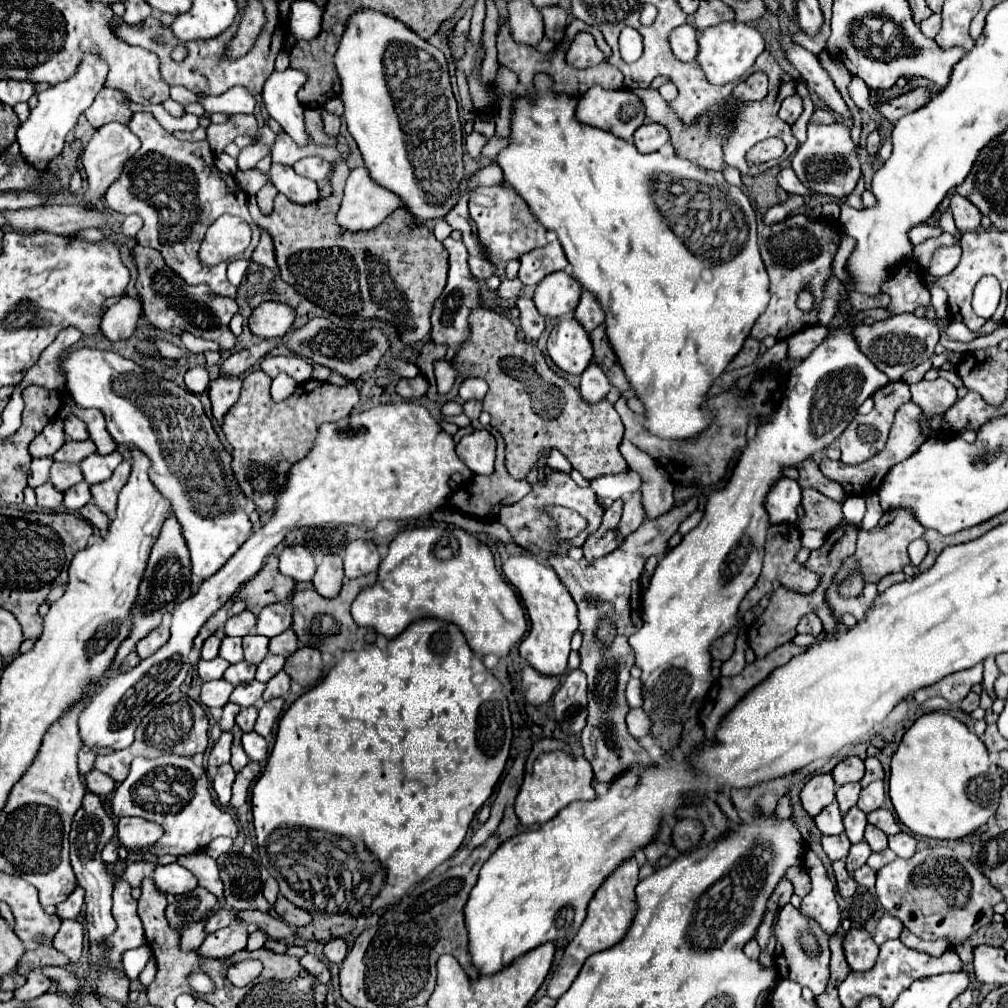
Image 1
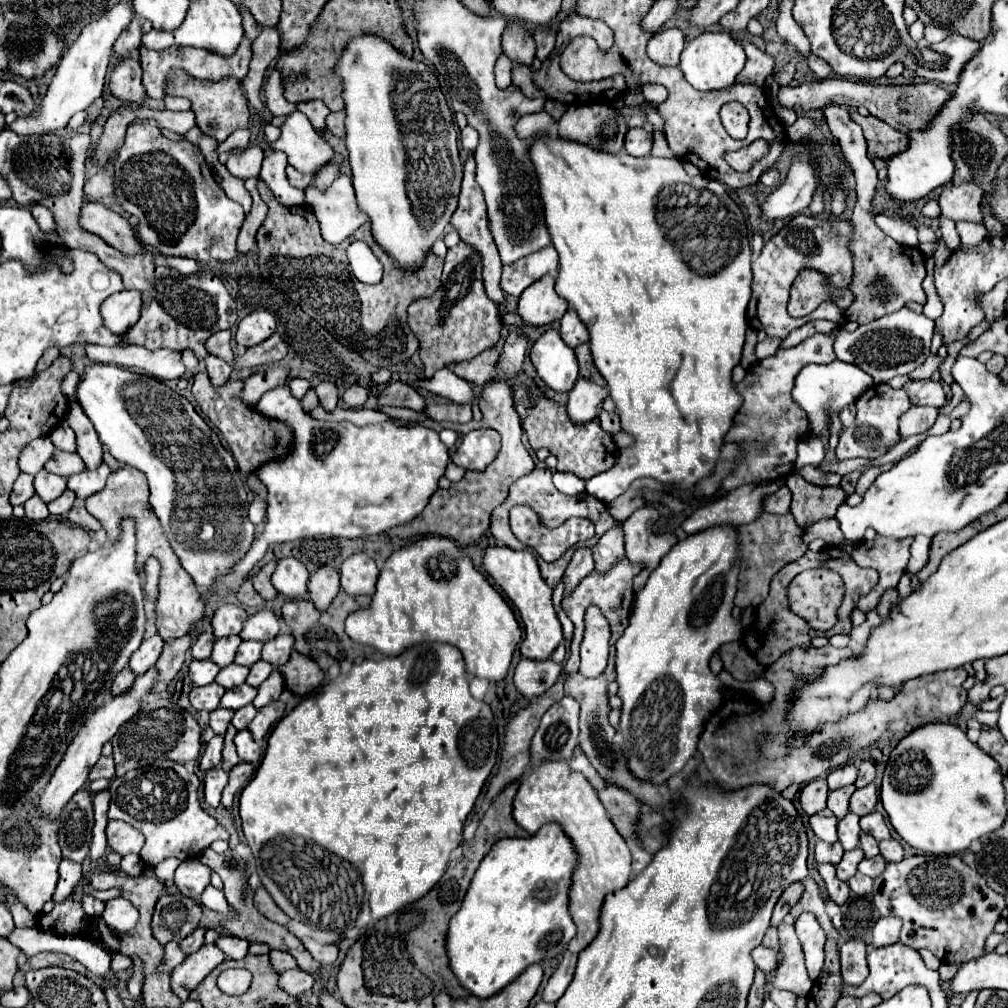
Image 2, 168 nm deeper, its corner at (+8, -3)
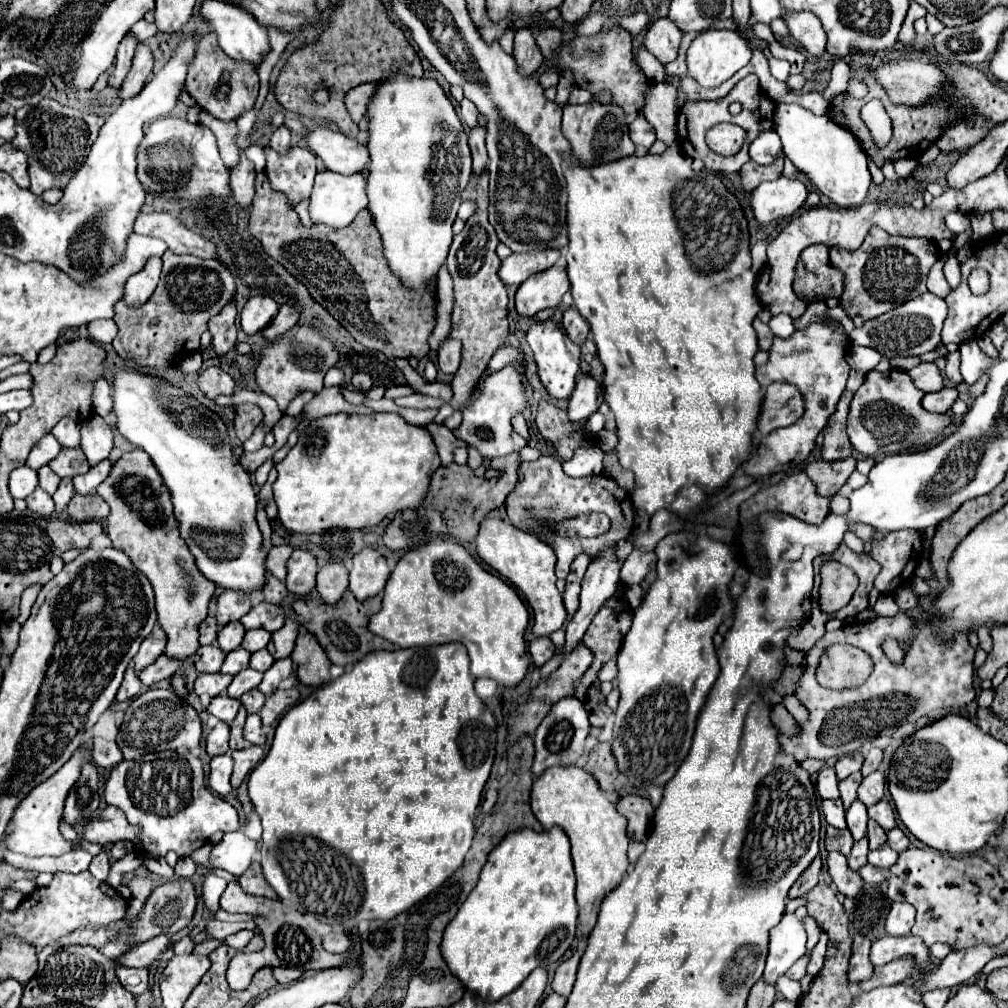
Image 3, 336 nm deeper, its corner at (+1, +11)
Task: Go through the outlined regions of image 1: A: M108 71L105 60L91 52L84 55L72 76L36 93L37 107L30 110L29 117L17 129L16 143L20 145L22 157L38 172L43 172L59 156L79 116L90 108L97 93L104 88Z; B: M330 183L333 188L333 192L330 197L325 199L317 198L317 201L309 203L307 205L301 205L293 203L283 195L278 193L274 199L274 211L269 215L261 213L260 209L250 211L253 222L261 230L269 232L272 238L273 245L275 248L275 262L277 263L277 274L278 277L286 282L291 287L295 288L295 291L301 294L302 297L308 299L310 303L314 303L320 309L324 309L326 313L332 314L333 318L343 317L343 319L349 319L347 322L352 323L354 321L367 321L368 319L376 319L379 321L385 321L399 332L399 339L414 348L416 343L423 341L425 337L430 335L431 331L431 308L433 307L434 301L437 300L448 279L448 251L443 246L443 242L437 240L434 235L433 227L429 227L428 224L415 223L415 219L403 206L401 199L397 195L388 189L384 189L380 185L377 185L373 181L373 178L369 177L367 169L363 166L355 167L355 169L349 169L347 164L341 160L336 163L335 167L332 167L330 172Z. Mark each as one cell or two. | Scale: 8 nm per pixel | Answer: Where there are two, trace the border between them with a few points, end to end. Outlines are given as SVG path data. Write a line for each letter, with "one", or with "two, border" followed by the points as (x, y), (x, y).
A: one
B: two, border (350, 170), (335, 216), (336, 222), (347, 231), (373, 228), (395, 208), (402, 206)

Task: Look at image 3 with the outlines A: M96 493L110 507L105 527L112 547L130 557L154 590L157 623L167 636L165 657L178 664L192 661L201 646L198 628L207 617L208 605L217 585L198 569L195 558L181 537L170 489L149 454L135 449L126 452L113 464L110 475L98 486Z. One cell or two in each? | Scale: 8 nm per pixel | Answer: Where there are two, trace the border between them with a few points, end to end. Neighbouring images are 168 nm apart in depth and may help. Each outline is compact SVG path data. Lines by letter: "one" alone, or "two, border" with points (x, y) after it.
A: one

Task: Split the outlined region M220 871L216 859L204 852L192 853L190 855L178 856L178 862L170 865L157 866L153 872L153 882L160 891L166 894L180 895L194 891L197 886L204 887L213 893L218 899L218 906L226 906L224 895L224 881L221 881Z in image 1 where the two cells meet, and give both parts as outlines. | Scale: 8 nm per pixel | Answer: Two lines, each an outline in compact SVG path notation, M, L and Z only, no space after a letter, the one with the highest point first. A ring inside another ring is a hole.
M197 852L178 856L178 862L195 874L198 886L204 887L217 897L219 907L226 906L224 881L221 881L222 876L220 876L216 859L211 858L207 853Z
M179 862L157 866L152 876L154 885L166 894L180 895L190 893L198 886L197 878L191 870Z

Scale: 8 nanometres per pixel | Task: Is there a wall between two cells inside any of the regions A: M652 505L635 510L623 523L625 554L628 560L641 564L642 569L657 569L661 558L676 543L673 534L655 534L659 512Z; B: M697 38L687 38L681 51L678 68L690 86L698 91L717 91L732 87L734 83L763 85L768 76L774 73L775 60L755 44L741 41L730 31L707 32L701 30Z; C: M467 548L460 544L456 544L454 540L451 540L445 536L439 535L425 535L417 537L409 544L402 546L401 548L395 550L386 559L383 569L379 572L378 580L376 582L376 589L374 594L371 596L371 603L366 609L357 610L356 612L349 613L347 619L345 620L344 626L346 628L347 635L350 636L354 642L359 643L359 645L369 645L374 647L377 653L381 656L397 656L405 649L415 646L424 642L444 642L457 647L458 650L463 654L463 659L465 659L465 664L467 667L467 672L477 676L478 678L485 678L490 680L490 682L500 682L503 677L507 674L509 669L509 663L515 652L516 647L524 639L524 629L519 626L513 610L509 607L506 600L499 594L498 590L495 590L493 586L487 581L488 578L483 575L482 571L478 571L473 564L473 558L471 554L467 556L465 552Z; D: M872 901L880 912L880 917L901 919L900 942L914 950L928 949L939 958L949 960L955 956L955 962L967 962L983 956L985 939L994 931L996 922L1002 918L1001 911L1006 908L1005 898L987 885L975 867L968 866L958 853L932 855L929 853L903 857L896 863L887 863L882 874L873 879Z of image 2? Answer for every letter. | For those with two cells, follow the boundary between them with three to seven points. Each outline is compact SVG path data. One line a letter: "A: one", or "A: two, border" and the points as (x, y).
A: one
B: two, border (742, 41), (741, 46), (744, 49), (745, 62), (744, 68), (735, 78), (736, 82)
C: one
D: one

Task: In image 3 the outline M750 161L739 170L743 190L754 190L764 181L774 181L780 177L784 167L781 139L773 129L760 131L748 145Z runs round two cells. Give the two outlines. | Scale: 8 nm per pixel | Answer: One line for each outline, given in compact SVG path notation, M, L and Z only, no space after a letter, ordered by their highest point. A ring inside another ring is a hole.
M773 129L760 131L760 134L748 145L750 159L760 165L768 165L783 155L781 139Z
M777 155L777 158L768 165L760 165L750 159L739 170L743 190L751 192L764 181L777 180L781 175L783 167L784 157L781 155Z

